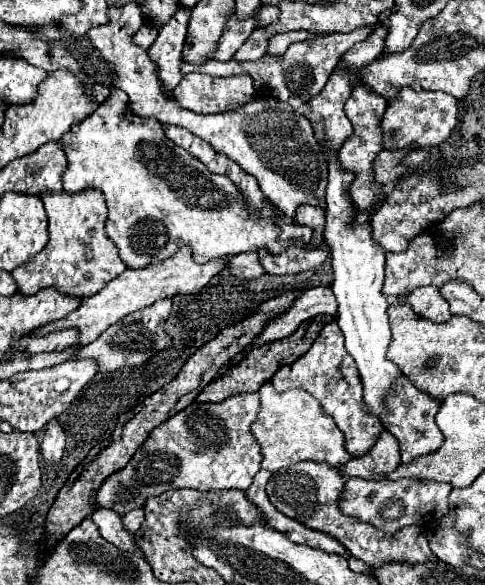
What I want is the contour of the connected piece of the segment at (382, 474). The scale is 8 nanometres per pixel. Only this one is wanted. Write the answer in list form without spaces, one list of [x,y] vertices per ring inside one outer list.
[[[383,431],[367,455],[359,459],[351,459],[337,469],[345,477],[367,477],[367,479],[381,481],[387,479],[387,475],[395,471],[399,465],[401,459],[397,449],[397,439],[389,431]]]

